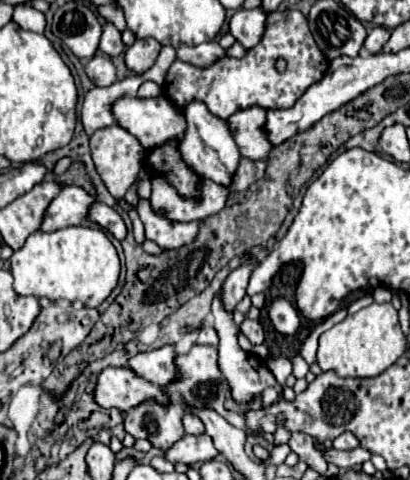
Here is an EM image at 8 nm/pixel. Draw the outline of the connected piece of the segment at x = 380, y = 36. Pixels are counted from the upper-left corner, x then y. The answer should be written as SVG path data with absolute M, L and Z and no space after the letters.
M375 27L375 29L367 35L367 39L365 39L365 49L367 49L369 53L381 51L381 47L387 43L389 35L391 35L389 29L385 29L385 27Z

